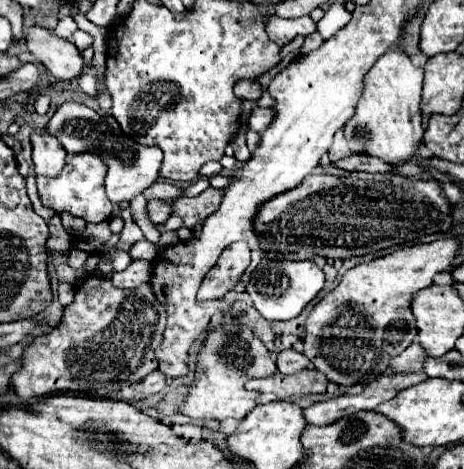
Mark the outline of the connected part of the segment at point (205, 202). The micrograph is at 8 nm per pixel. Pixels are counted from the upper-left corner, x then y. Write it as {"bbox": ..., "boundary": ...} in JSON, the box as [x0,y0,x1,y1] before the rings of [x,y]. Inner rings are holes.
{"bbox":[173,189,225,229],"boundary":[[[205,189],[197,197],[177,197],[173,199],[173,215],[177,215],[187,229],[193,229],[197,223],[203,223],[209,213],[217,211],[225,191],[223,189]]]}

